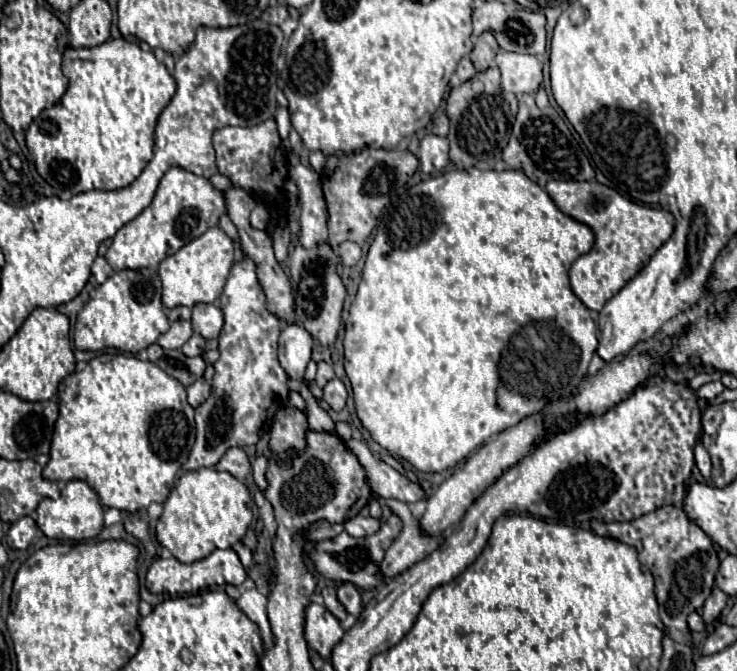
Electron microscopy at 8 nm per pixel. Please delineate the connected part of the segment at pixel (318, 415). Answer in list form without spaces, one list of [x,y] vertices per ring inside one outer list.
[[[303,382],[300,391],[307,405],[307,421],[309,428],[315,431],[335,432],[335,423],[328,413],[320,407],[307,385]]]

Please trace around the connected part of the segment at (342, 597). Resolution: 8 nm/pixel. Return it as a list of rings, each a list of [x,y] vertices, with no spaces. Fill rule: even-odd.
[[[341,584],[337,588],[337,596],[339,596],[339,602],[345,606],[345,610],[359,618],[361,616],[361,610],[363,610],[363,604],[361,604],[361,596],[359,596],[359,590],[353,586],[353,584]]]

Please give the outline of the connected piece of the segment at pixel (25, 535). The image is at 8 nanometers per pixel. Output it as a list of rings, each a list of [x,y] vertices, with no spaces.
[[[29,516],[19,518],[17,522],[11,524],[7,533],[8,546],[16,550],[26,550],[38,533],[38,530],[38,526],[36,522],[33,522],[33,518],[29,518]]]

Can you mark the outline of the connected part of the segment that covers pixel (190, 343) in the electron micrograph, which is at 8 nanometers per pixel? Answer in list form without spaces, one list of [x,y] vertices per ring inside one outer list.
[[[195,332],[195,334],[183,344],[181,350],[183,350],[185,356],[203,356],[203,354],[205,354],[205,338]]]

